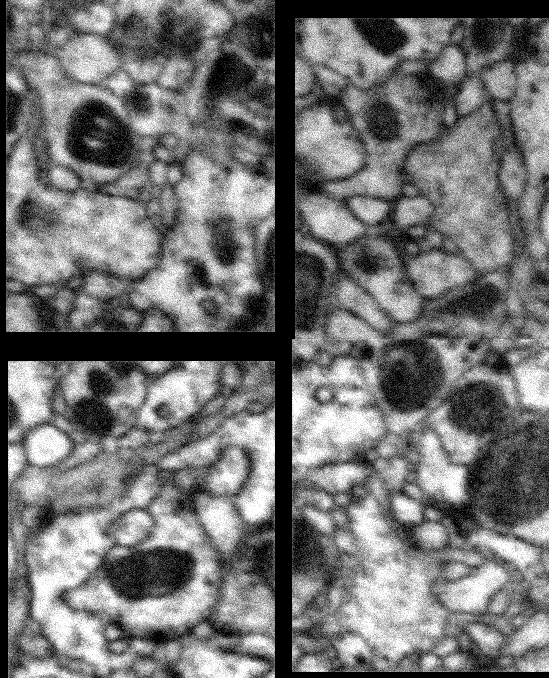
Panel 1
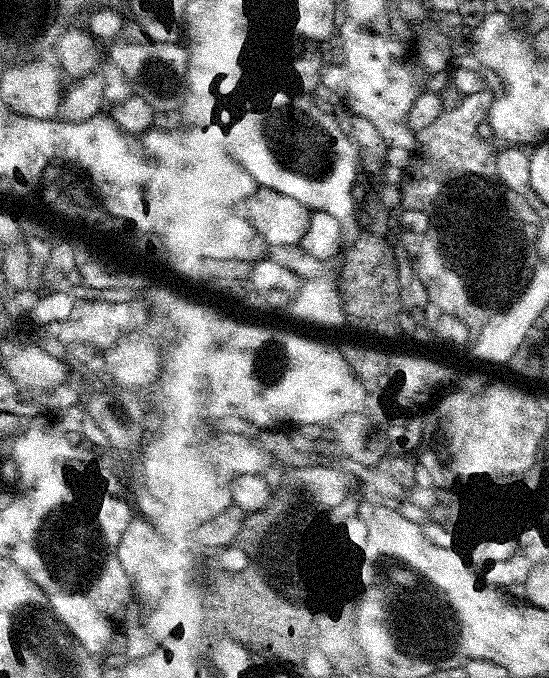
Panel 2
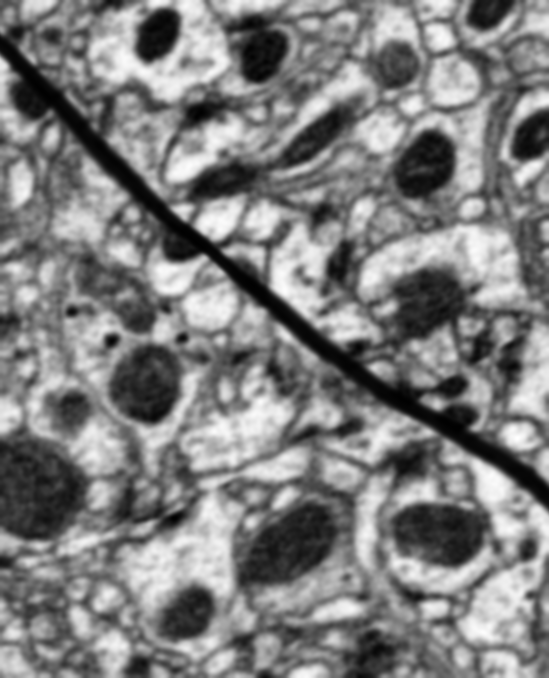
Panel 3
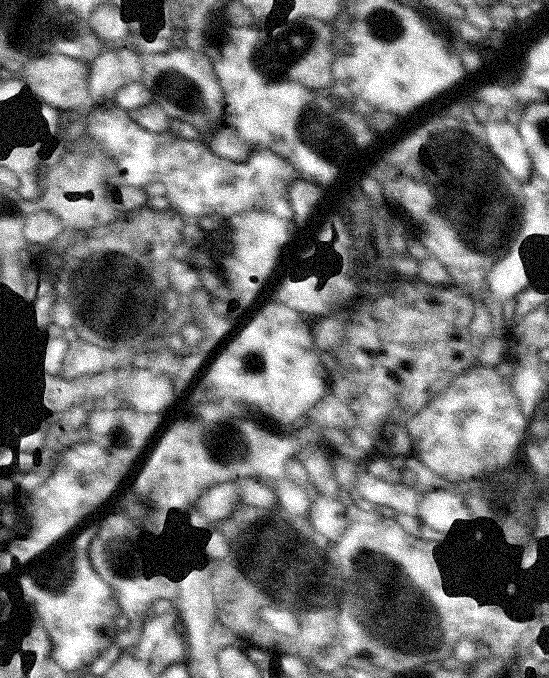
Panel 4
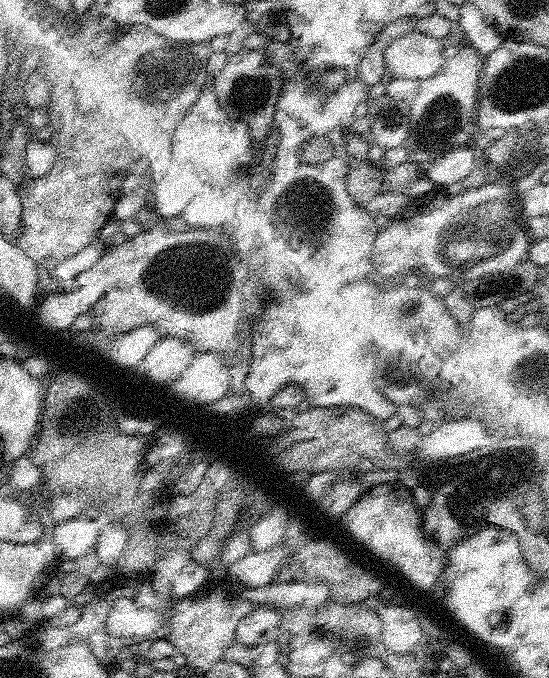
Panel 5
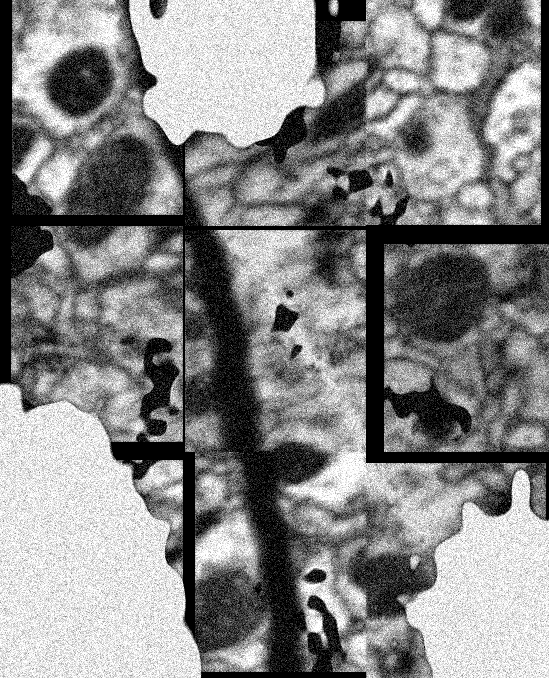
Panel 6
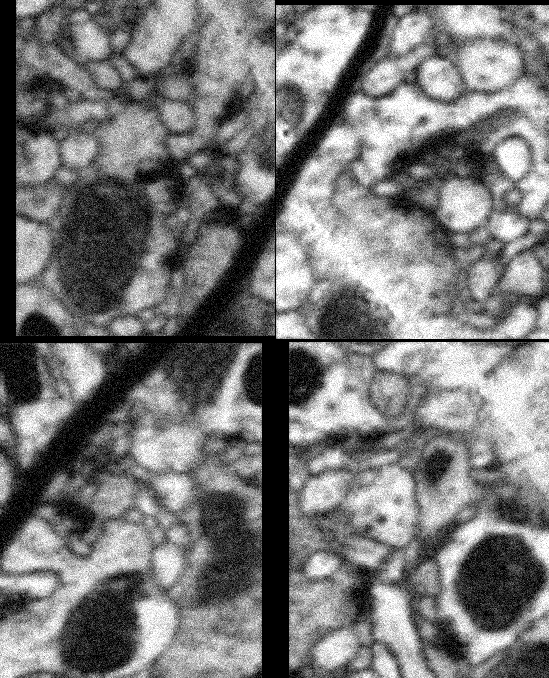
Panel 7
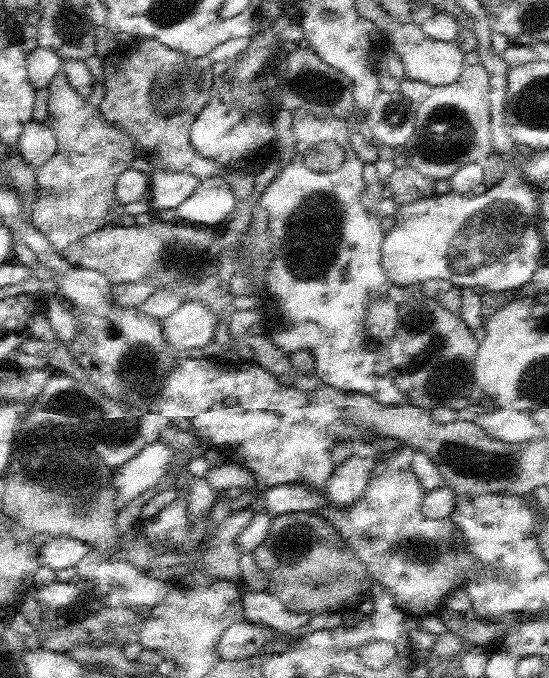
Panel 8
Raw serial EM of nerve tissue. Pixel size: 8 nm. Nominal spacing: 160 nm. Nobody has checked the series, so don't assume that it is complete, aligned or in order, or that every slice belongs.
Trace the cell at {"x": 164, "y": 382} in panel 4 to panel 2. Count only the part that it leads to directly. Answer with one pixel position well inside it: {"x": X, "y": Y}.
{"x": 133, "y": 359}

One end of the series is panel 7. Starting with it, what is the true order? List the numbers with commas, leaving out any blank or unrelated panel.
7, 2, 4, 6, 3, 1, 8, 5

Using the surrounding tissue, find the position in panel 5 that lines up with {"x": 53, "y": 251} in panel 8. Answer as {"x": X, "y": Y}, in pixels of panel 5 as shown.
{"x": 70, "y": 300}

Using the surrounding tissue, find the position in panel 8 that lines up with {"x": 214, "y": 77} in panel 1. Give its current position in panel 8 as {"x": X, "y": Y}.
{"x": 322, "y": 83}

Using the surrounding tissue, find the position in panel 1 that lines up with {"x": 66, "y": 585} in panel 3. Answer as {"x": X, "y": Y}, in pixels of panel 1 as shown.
{"x": 520, "y": 592}

